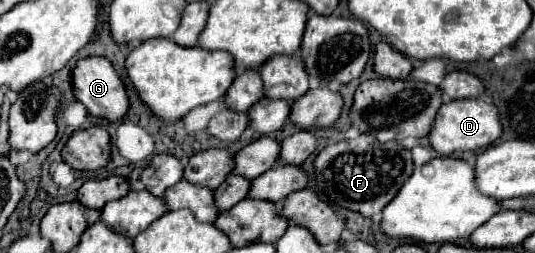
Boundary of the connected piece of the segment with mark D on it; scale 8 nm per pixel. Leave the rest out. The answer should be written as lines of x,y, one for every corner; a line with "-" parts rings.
464,98
440,106
432,132
428,134
428,140
430,146
438,152
438,156
450,156
454,152
482,150
490,146
498,136
500,136
500,120
496,114
496,106
482,98

